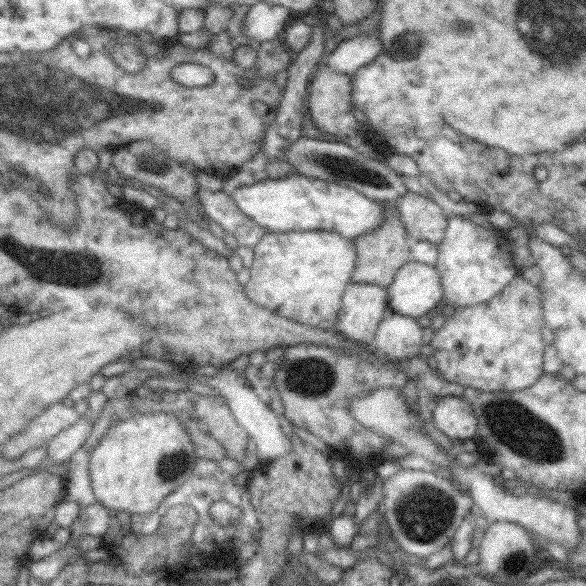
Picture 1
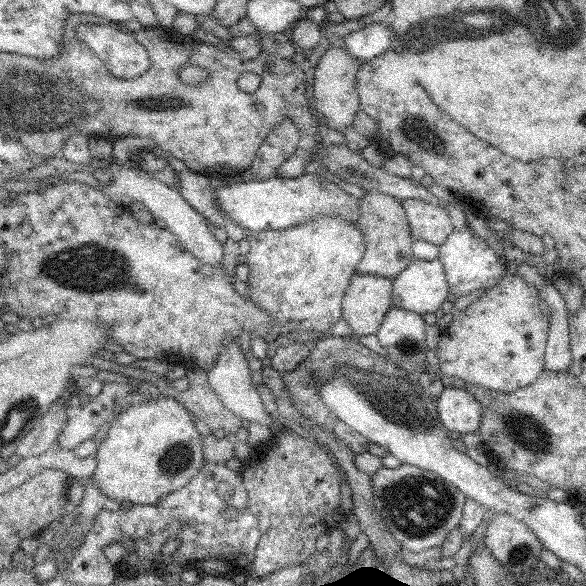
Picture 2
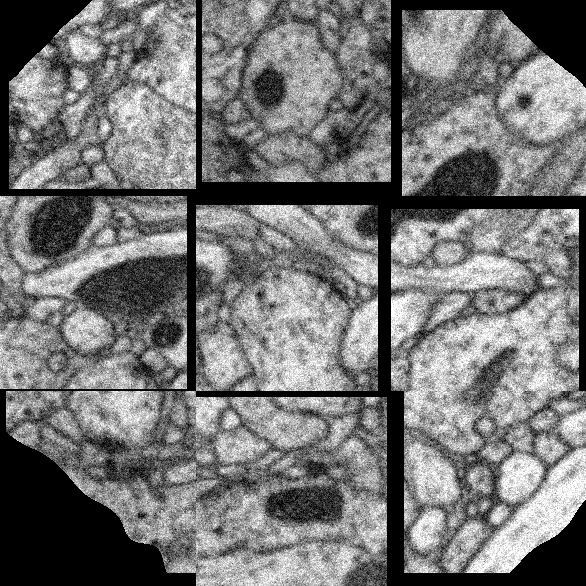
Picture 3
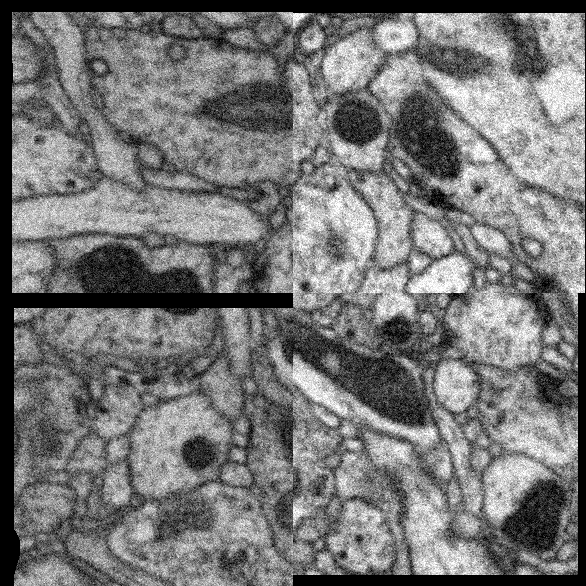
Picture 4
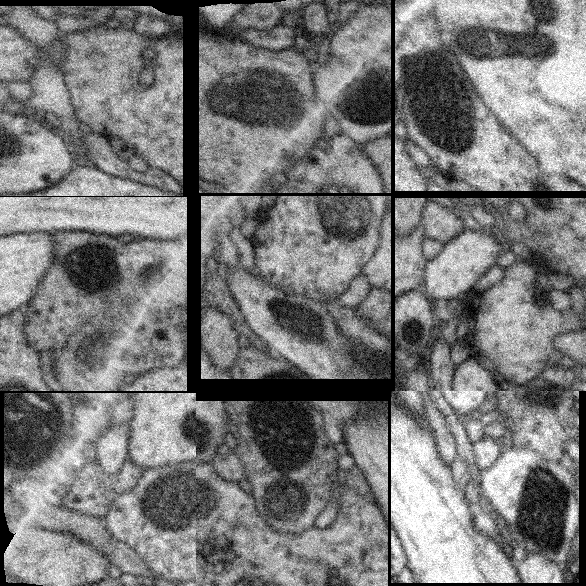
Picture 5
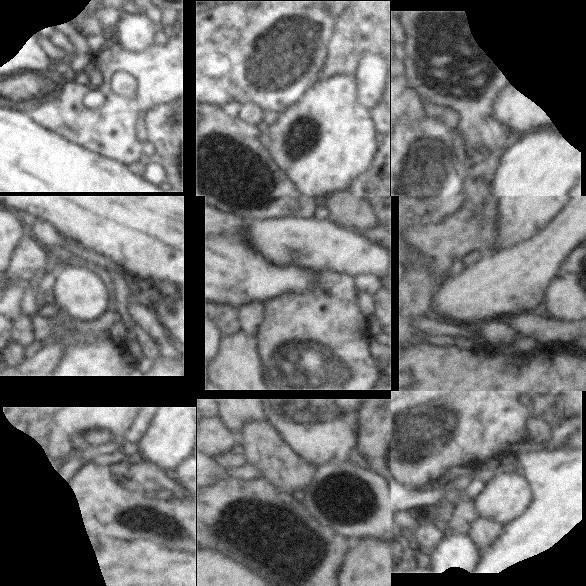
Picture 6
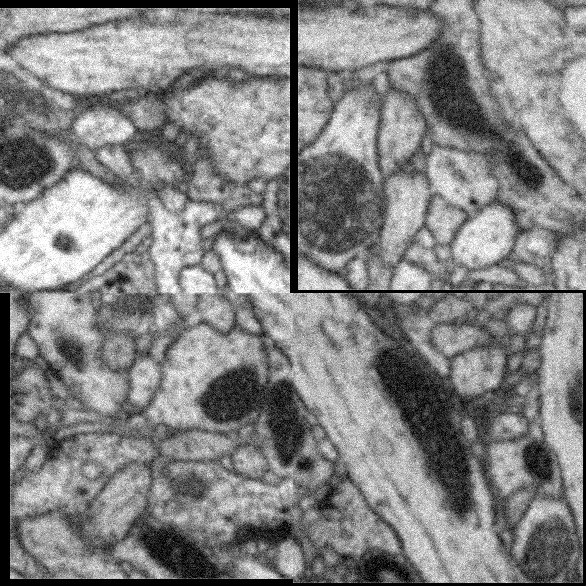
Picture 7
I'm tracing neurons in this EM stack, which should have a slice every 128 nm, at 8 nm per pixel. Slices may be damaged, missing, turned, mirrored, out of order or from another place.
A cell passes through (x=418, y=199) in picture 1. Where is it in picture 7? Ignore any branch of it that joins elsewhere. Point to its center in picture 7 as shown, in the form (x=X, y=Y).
(x=443, y=221)

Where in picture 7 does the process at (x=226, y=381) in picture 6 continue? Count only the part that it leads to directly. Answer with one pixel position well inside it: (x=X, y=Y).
(x=409, y=197)

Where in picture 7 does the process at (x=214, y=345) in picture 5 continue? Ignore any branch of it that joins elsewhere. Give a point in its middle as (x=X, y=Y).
(x=213, y=308)

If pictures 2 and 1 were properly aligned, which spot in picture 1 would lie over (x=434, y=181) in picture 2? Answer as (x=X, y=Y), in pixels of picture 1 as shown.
(x=434, y=181)

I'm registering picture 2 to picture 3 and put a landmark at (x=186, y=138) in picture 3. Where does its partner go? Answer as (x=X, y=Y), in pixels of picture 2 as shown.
(x=270, y=480)

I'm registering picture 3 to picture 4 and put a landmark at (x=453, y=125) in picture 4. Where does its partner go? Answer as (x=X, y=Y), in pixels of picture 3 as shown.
(x=301, y=542)

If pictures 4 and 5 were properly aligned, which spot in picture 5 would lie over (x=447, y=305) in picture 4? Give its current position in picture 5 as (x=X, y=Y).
(x=463, y=315)

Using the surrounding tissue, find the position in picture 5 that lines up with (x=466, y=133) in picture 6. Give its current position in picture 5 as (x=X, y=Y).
(x=38, y=348)

